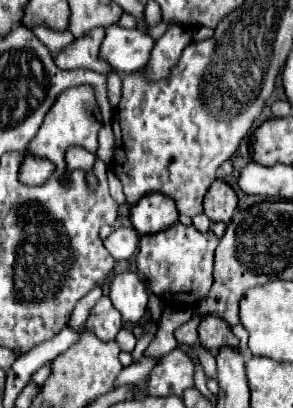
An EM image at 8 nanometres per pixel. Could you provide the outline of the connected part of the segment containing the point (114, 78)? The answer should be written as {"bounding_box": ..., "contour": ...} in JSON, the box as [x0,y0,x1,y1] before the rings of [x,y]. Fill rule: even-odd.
{"bounding_box":[107,73,122,107],"contour":[[[111,73],[107,79],[108,93],[110,93],[110,101],[116,107],[120,103],[122,97],[122,80],[117,73]]]}

